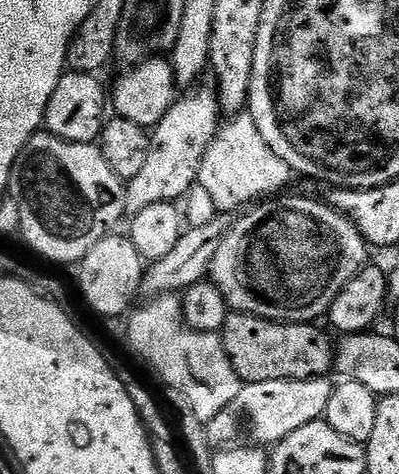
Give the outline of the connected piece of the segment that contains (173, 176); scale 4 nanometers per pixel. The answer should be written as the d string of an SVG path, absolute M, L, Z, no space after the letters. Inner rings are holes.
M200 86L198 89L200 91L195 91L192 95L187 95L184 97L176 98L175 104L167 110L165 117L157 126L153 128L150 132L151 136L151 152L149 153L149 161L145 161L145 165L141 169L141 173L137 173L137 177L133 177L126 184L127 189L127 215L132 216L137 213L141 213L141 209L145 209L145 205L157 205L158 203L174 203L176 201L182 200L184 196L190 192L191 188L196 186L198 171L201 169L202 158L205 157L206 150L209 149L209 145L214 141L215 135L218 134L221 128L221 120L219 121L219 115L221 116L221 108L219 106L219 97L214 90L211 91L207 87Z

